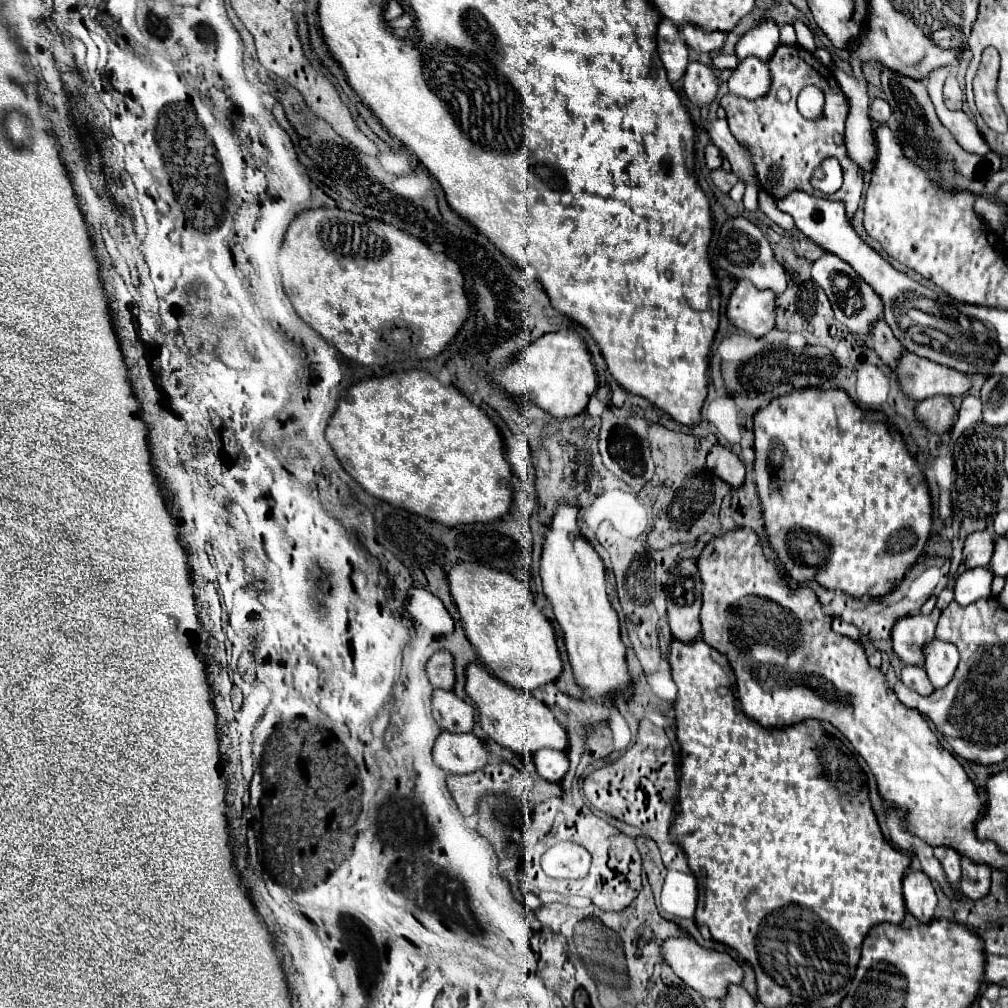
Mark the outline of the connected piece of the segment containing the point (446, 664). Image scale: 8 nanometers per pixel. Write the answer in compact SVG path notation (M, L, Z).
M437 651L427 663L427 675L433 687L451 691L455 683L455 671L453 671L453 655L449 651Z

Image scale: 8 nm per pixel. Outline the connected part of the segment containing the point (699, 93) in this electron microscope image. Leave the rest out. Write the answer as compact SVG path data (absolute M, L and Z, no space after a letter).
M699 61L689 63L687 73L683 77L683 91L691 103L695 103L697 107L709 105L717 95L717 87L719 87L719 79L709 65Z

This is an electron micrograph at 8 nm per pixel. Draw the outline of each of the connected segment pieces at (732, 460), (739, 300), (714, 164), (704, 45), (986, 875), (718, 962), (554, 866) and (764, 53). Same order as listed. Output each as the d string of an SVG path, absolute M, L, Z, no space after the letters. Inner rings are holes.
M719 443L709 453L707 467L733 489L737 489L745 483L745 465L739 461L739 457L735 453L731 453L727 447L723 447Z
M741 279L729 299L727 317L753 337L763 337L775 325L775 293L769 289L761 291L751 281Z
M713 143L707 145L707 149L705 149L705 161L707 161L707 167L709 167L709 169L719 169L719 167L721 167L723 155L721 155L721 151L717 149L717 145L713 145Z
M685 25L683 35L685 35L687 45L695 53L711 53L711 51L717 51L717 49L723 47L723 41L725 41L725 33L721 33L721 31L705 33L703 29L697 29L693 25Z
M969 859L961 861L963 877L961 877L961 893L969 899L981 899L989 893L991 887L991 869L987 865L973 865Z
M685 935L681 939L667 939L661 945L661 953L663 953L667 965L673 967L675 975L705 999L721 1001L727 995L729 985L741 985L743 983L743 969L737 965L737 961L733 961L727 953L717 953L717 951L709 951L709 949L701 947L689 935Z
M561 841L547 849L541 857L541 869L551 877L583 879L591 867L591 855L577 843Z
M761 21L749 33L745 33L737 43L737 59L743 61L746 57L758 57L768 61L773 51L779 47L779 27L773 21ZM769 58L769 59L768 59Z

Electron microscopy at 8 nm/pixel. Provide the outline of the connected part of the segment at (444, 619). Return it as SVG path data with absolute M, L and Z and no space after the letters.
M411 587L405 609L411 613L411 617L415 621L419 621L423 627L427 627L433 635L453 633L453 619L447 613L441 599L435 597L433 593L419 589L419 587Z

